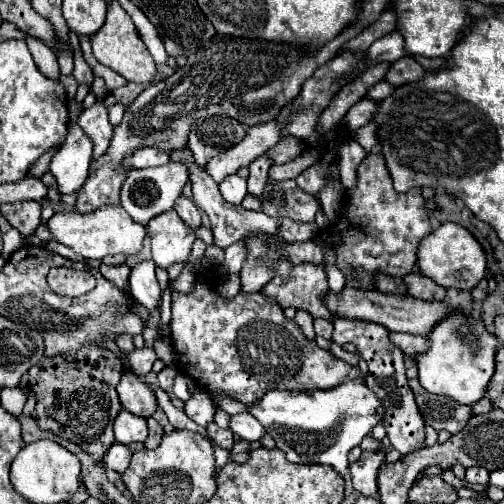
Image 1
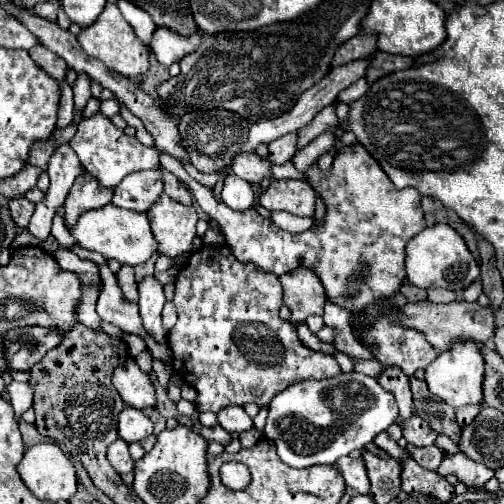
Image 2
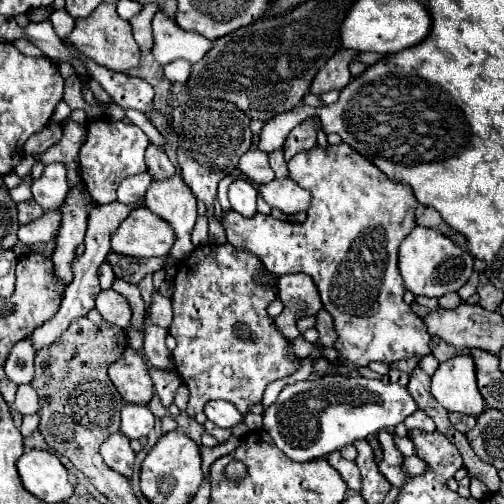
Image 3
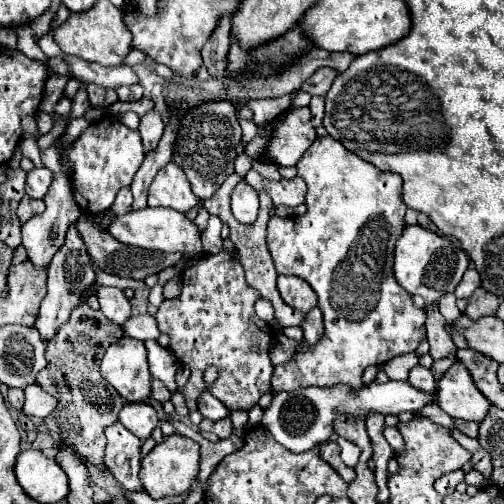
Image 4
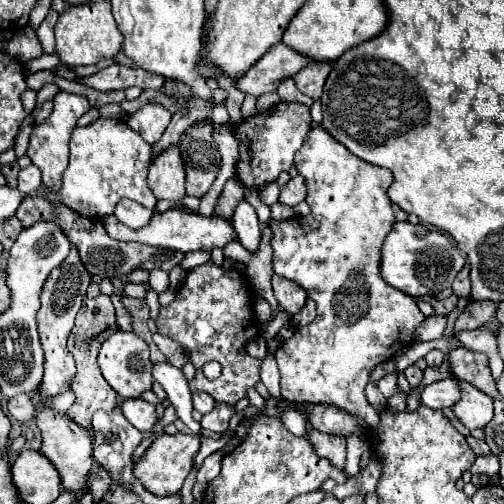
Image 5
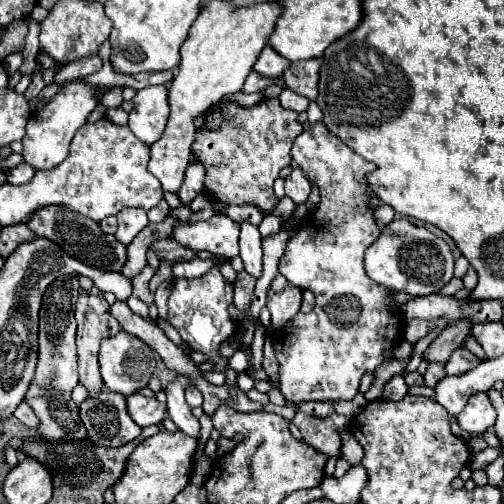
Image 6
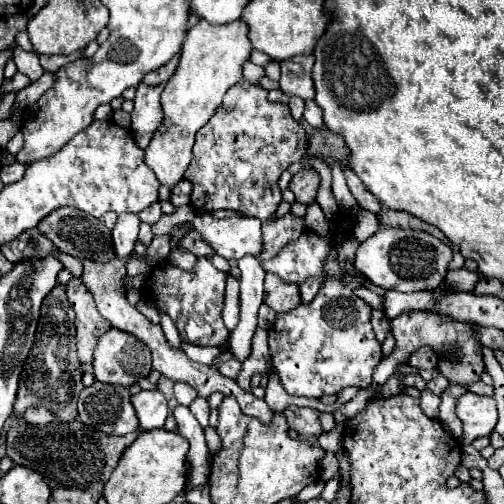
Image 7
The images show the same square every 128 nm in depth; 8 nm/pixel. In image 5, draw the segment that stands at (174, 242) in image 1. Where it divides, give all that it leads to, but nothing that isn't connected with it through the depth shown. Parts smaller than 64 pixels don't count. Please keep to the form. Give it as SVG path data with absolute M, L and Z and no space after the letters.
M180 144L164 148L150 164L148 186L158 200L180 202L184 192L184 162L180 154Z

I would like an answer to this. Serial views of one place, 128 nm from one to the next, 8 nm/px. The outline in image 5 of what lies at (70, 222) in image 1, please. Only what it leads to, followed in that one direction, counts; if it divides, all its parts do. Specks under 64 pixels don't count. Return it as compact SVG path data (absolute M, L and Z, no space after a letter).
M172 208L166 210L164 214L154 214L150 224L130 232L124 224L120 224L114 214L101 219L106 232L114 240L124 240L124 242L142 242L142 244L152 244L152 246L162 246L162 248L172 248L180 252L194 252L194 250L212 250L212 248L224 248L228 242L236 240L236 232L230 220L218 218L218 216L200 216L198 212L186 212L184 208Z

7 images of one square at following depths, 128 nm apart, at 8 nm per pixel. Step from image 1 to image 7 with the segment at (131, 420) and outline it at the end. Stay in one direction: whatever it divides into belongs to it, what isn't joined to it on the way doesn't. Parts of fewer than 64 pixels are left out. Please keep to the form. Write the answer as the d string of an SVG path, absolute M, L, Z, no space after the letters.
M158 388L140 390L138 394L132 396L132 404L136 408L142 430L164 428L164 422L168 416L168 404L166 404L164 394Z

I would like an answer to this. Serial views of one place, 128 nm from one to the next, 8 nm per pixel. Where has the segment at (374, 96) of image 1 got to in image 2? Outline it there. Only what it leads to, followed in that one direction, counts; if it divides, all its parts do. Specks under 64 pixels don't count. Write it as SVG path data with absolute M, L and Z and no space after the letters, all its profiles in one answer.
M360 78L360 80L358 80L358 82L354 82L346 92L340 92L340 94L338 94L338 100L340 100L340 102L350 104L352 100L356 100L356 98L364 96L364 94L368 92L368 86L370 86L370 84L368 84L364 78Z

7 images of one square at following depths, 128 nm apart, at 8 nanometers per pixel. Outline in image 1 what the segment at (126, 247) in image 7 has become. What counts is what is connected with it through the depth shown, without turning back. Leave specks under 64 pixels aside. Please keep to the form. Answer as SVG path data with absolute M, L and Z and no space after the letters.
M168 162L164 166L156 168L142 168L142 170L130 170L128 178L122 184L120 190L120 206L136 220L146 224L152 216L158 216L160 212L166 212L168 208L174 208L176 198L182 194L186 180L186 168L180 162Z

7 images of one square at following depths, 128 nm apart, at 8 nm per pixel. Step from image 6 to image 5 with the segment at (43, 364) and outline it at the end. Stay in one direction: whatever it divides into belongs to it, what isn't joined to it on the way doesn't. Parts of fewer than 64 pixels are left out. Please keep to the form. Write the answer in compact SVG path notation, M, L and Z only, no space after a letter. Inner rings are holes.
M72 246L64 264L60 264L60 268L50 272L50 276L42 288L42 308L38 312L38 332L40 332L42 350L44 350L44 378L38 386L38 392L44 394L46 398L68 392L72 378L76 374L74 358L66 350L66 342L68 342L70 330L74 328L74 316L82 306L88 284L90 284L90 274L86 272L84 264L80 262L78 250ZM38 406L36 408L36 424L38 424L38 430L42 434L42 448L40 448L40 452L60 472L64 490L74 492L78 496L86 494L86 478L88 478L88 472L92 470L92 464L94 464L90 434L82 426L78 426L72 418L68 418L62 412L52 410L50 406Z

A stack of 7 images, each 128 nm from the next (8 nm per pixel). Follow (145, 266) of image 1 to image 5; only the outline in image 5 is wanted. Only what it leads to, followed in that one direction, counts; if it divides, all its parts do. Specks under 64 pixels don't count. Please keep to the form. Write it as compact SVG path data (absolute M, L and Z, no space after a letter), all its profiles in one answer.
M154 364L152 370L154 380L162 384L162 388L168 394L170 404L176 408L178 420L184 422L184 426L190 432L200 432L200 424L192 418L192 402L190 402L190 386L186 376L182 374L180 368L172 364Z

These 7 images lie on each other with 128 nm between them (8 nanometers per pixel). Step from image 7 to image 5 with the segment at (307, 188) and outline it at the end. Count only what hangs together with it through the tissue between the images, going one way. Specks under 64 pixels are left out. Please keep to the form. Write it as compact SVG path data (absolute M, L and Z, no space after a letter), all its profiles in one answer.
M294 176L290 178L290 182L286 182L280 190L280 202L286 206L296 206L298 202L306 200L306 184L302 176Z

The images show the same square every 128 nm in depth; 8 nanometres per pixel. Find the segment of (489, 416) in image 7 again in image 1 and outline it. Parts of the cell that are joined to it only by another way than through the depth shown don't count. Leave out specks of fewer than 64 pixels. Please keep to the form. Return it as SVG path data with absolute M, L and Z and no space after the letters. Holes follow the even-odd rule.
M456 312L442 320L432 334L428 336L430 350L424 356L418 356L418 380L426 392L448 396L458 404L472 406L486 394L488 380L494 372L494 352L496 352L496 338L486 332L482 320L472 320L472 316L464 312ZM472 336L472 340L468 340Z

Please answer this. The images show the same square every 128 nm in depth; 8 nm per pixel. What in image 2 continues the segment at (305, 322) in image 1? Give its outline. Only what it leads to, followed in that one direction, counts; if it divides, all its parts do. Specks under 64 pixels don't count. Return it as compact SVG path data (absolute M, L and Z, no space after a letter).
M300 324L298 328L298 338L300 338L300 342L306 346L306 348L310 348L310 350L316 350L316 352L326 352L326 354L336 354L336 348L332 346L332 344L324 344L322 340L318 340L308 328L306 328L306 324Z

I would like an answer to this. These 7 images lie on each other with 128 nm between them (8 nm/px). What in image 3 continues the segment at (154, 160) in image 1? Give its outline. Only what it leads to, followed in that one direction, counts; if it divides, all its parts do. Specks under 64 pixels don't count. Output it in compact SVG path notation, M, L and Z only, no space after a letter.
M110 118L94 120L92 124L88 124L88 134L80 148L80 172L82 172L86 190L96 204L114 202L116 188L124 178L146 172L144 150L148 144L150 140L146 138L146 134L134 124L114 122Z

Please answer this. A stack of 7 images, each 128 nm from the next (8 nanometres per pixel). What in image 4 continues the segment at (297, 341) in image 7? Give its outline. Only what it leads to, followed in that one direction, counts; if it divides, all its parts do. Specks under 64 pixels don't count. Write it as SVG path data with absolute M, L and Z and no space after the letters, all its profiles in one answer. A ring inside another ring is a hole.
M322 136L322 138L316 138L312 142L312 146L304 152L304 156L300 158L300 162L296 164L296 170L298 170L298 176L304 178L304 182L308 184L308 194L306 194L306 208L308 212L304 216L294 216L294 218L278 218L278 216L270 216L268 220L268 250L272 254L272 260L274 260L274 266L276 266L276 272L278 274L286 274L286 276L298 276L302 280L306 280L312 290L316 292L318 296L318 306L322 310L322 316L324 316L324 336L314 344L314 346L308 346L306 340L298 344L296 352L294 352L294 358L286 364L280 364L274 368L274 374L272 374L272 388L276 392L280 390L286 390L286 392L294 392L294 390L300 390L300 388L308 388L308 386L320 386L320 388L330 388L330 386L336 386L336 384L348 384L350 388L354 390L360 390L362 388L362 374L368 366L372 364L386 364L388 360L392 360L392 356L400 356L400 354L406 354L406 352L414 352L420 344L420 340L424 338L426 330L424 330L424 322L426 322L426 312L416 308L414 302L412 302L412 296L408 296L408 292L404 292L404 288L400 288L400 284L396 284L396 278L392 276L392 256L394 256L394 244L396 240L400 238L400 232L404 230L404 214L406 214L406 204L400 200L400 176L394 174L394 172L382 172L378 170L376 166L360 160L356 154L348 152L338 140L334 140L332 136ZM384 426L384 438L388 440L388 444L392 446L392 450L394 450L396 454L402 450L402 444L404 444L404 440L402 440L402 436L400 436L400 432L398 432L396 428Z

